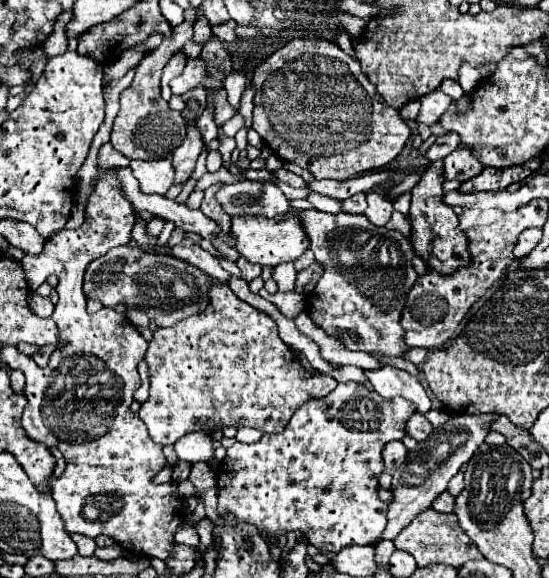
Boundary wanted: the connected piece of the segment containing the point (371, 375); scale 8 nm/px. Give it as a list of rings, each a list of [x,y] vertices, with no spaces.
[[[382,366],[380,370],[368,370],[366,376],[372,388],[388,400],[402,396],[416,404],[418,414],[426,414],[432,408],[432,402],[426,390],[422,388],[422,384],[414,376],[410,376],[406,370],[400,370],[394,366]]]

